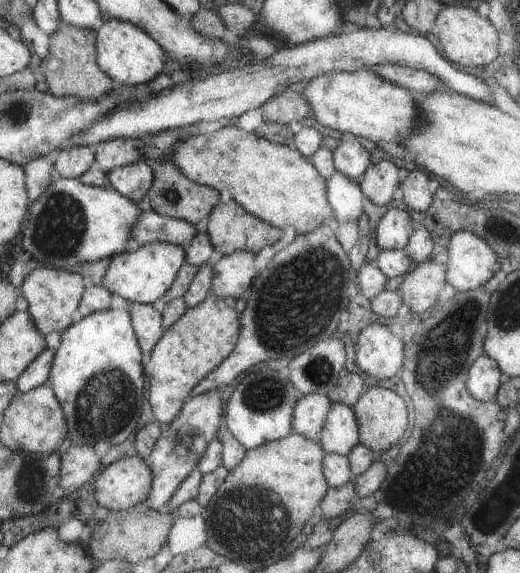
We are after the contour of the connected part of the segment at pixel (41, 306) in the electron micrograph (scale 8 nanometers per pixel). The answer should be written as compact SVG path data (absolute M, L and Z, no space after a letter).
M45 265L35 268L23 278L19 293L27 301L26 312L31 316L32 324L43 337L51 332L61 333L72 324L72 313L85 289L81 281L83 277L73 270Z

